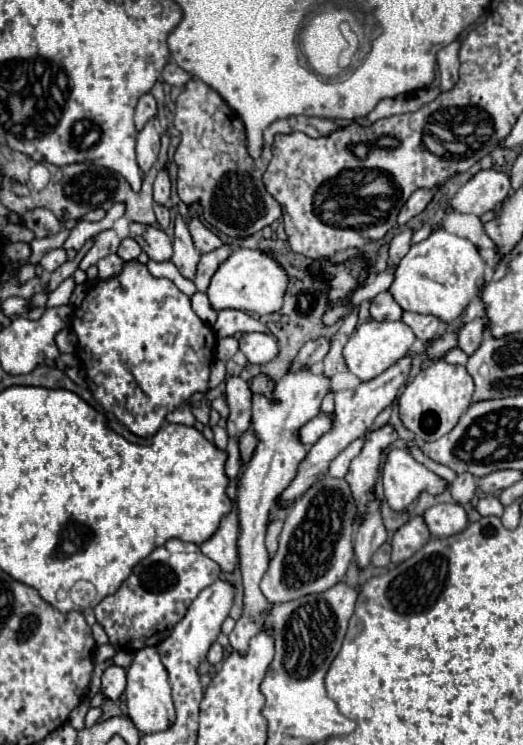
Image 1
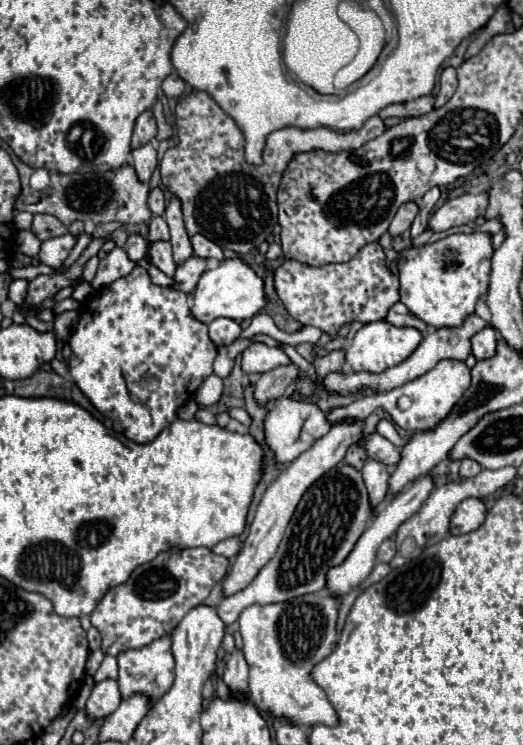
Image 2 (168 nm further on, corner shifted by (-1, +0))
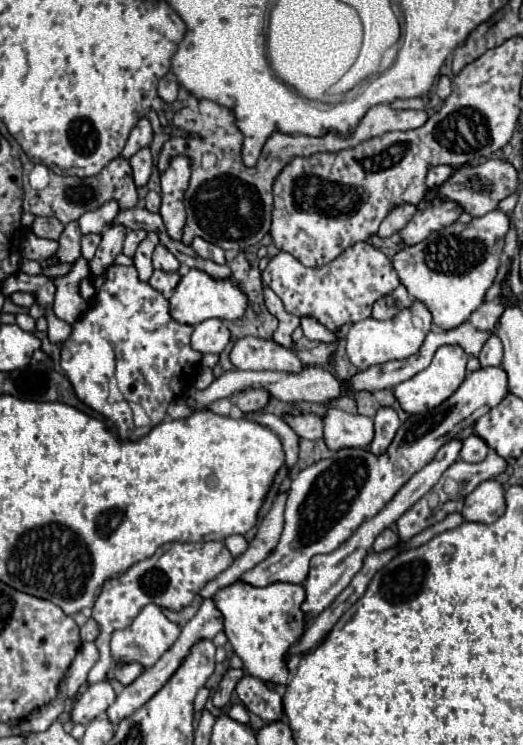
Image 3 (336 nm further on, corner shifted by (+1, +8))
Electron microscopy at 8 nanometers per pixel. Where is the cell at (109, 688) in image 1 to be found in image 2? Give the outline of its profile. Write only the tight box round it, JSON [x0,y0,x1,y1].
[86,679,122,721]

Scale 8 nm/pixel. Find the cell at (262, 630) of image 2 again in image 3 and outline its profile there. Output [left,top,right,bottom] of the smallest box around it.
[214,581,308,687]

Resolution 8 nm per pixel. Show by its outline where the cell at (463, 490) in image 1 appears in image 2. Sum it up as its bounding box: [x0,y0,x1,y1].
[460,459,482,479]

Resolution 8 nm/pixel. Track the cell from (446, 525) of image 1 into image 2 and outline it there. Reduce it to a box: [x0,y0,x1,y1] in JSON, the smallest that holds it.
[450,499,486,535]

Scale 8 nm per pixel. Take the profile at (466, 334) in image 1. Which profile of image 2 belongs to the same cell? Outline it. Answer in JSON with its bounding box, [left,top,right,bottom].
[472,327,498,361]

